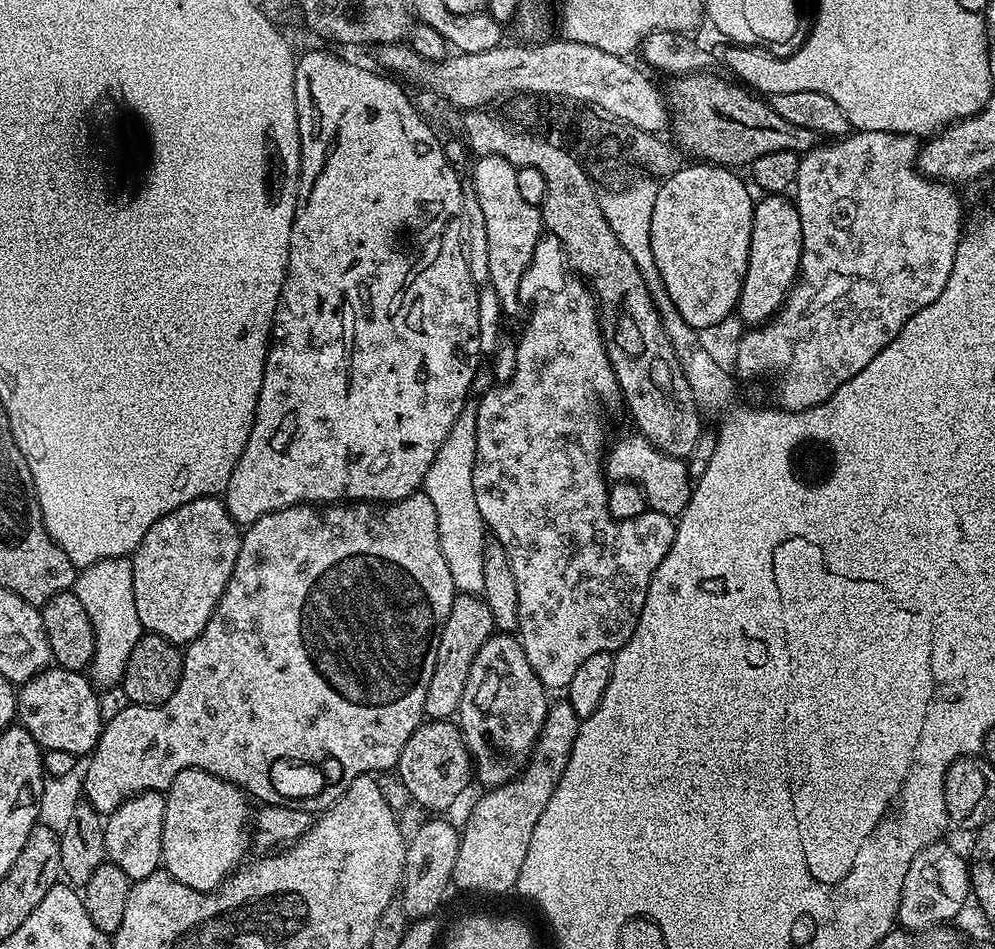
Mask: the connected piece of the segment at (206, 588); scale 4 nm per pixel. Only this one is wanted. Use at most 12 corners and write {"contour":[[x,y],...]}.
{"contour":[[199,496],[130,559],[145,633],[187,646],[234,574],[242,528]]}

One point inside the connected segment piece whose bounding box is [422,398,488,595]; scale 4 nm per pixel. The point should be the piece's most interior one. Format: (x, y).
(462, 532)

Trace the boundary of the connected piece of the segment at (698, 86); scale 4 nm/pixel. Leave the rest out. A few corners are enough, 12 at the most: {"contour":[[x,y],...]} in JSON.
{"contour":[[701,70],[666,88],[671,139],[717,166],[803,154],[813,132]]}

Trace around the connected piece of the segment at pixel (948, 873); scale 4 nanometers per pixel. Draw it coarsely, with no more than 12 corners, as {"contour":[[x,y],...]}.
{"contour":[[947,841],[906,870],[899,927],[939,928],[971,892],[967,859]]}

